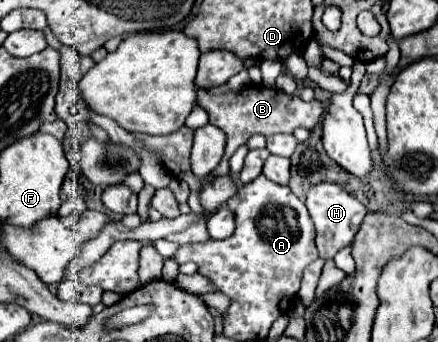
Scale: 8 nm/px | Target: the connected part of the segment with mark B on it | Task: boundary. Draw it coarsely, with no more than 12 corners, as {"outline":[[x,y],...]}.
{"outline":[[250,85],[198,103],[226,133],[212,175],[252,135],[314,129],[324,105]]}

